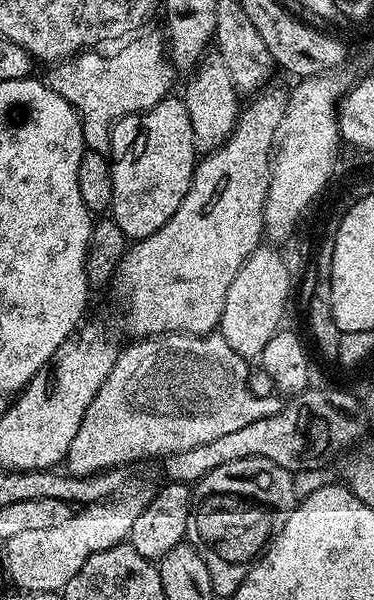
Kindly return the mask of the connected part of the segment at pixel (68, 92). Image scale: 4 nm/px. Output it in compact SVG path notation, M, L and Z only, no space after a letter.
M155 36L134 37L132 44L124 46L112 56L102 56L99 50L80 52L70 62L59 62L45 75L47 87L61 94L83 121L83 143L88 149L103 154L111 151L111 129L123 116L148 112L172 91L171 83L177 69L171 63L165 44Z

